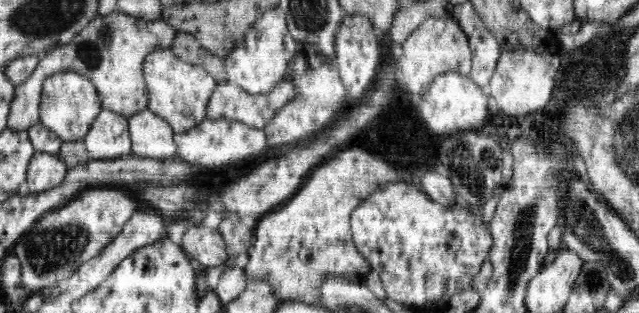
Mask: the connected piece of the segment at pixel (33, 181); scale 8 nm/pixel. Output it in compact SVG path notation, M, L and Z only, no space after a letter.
M35 152L27 170L27 184L32 193L41 193L64 182L68 168L57 155Z

